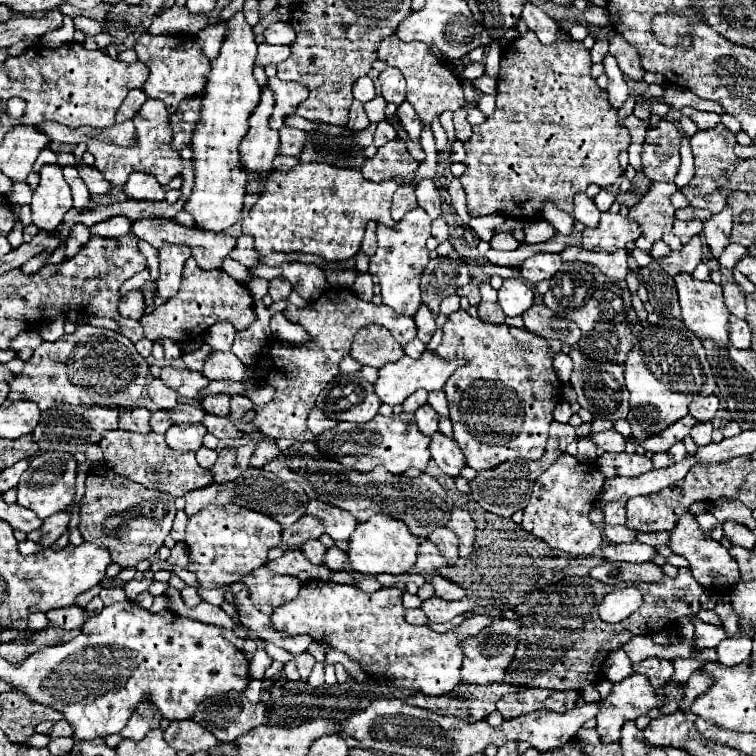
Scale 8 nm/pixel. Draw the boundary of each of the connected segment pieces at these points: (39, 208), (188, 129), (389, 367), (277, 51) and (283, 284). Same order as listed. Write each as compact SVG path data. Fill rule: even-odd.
M49 164L41 170L41 182L33 192L31 200L31 214L33 224L39 230L55 232L57 226L63 222L65 212L73 206L71 188L63 180L61 166Z
M189 98L185 100L175 114L171 114L171 128L173 128L173 148L181 150L191 142L195 124L199 120L199 110L201 110L201 98Z
M423 350L423 354L417 360L413 360L409 356L403 356L397 362L389 362L383 368L379 368L379 378L377 378L377 384L375 384L375 392L377 392L379 400L389 404L389 406L403 404L405 398L409 394L413 394L415 390L419 390L419 388L423 388L427 392L443 390L443 384L447 382L447 378L459 366L465 366L465 360L443 360L433 350Z
M261 44L257 52L257 64L267 66L267 64L279 64L287 60L291 54L289 46L271 46L271 44Z
M273 278L269 282L269 294L275 302L279 300L285 300L289 294L291 294L291 284L285 280L285 278Z

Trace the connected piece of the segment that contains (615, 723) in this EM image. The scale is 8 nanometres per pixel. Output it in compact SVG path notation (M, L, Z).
M633 674L617 684L613 684L613 690L611 694L601 700L601 706L599 706L599 712L597 712L597 734L601 738L603 744L611 744L611 742L619 742L619 732L621 732L621 726L625 724L625 720L635 720L639 718L641 714L647 714L649 710L653 708L661 708L663 704L669 704L669 702L681 702L683 700L683 686L673 686L673 684L667 684L665 686L665 698L657 698L655 696L655 690L649 686L649 680L641 674Z

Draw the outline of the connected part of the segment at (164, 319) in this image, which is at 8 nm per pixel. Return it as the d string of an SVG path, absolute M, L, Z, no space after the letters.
M193 258L185 262L183 280L179 292L169 298L163 306L157 306L155 310L147 312L141 318L141 326L145 330L145 338L157 340L157 338L169 338L177 344L185 344L185 340L199 340L207 328L211 328L215 322L231 322L235 330L245 330L253 320L254 299L248 288L233 280L223 270L201 270Z

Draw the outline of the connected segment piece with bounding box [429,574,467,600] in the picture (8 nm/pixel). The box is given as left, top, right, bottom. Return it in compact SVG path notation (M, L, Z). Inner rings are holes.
M433 574L429 582L433 584L435 596L439 596L439 598L443 598L443 600L461 600L461 598L467 594L461 586L457 586L457 584L445 580L445 578L439 576L439 574Z

